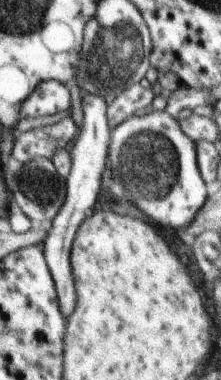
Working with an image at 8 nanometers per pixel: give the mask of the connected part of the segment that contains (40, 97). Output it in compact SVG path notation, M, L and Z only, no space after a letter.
M50 79L41 82L34 92L23 102L19 112L22 118L42 118L70 108L70 88L68 84Z

